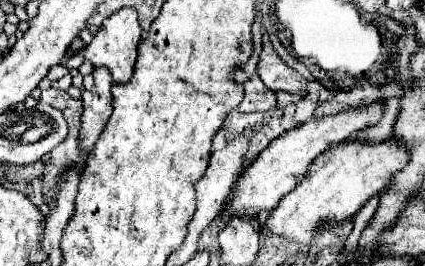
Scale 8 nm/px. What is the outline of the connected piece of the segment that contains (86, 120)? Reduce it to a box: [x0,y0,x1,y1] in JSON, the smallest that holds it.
[79,70,111,156]

